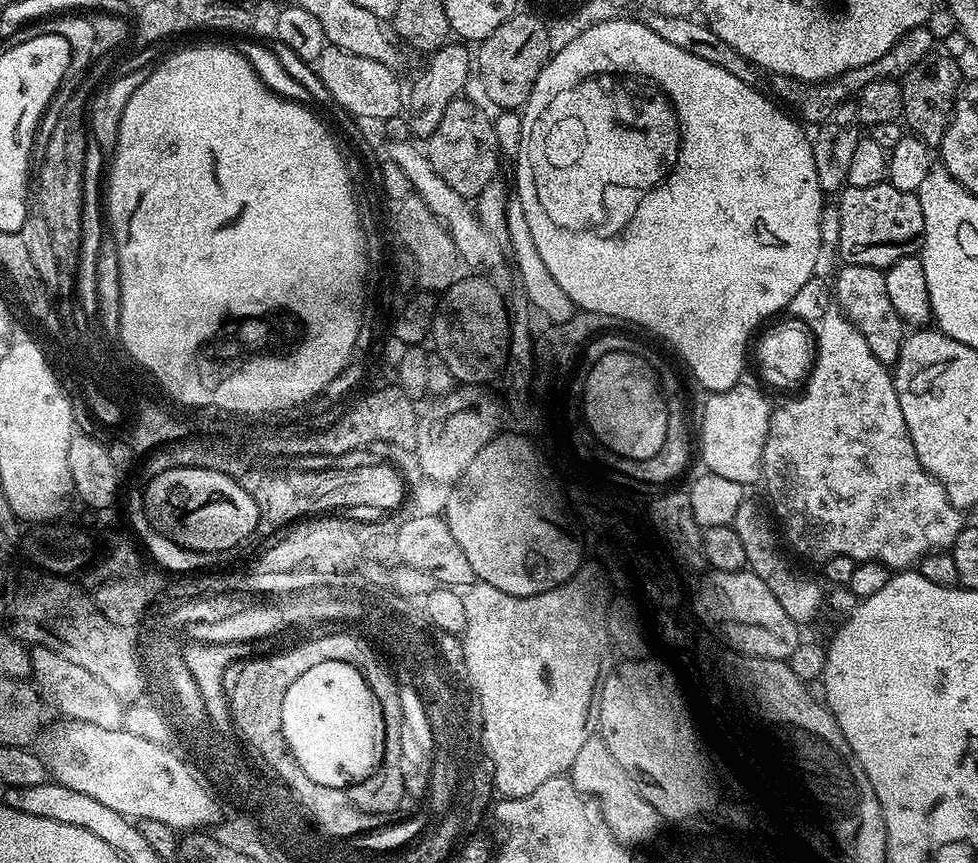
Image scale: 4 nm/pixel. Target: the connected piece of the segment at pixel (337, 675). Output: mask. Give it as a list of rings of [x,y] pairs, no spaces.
[[[320,660],[318,666],[310,666],[310,670],[306,670],[306,674],[302,674],[302,678],[298,678],[298,682],[294,682],[294,686],[290,686],[290,690],[286,690],[286,698],[282,702],[282,730],[288,743],[288,751],[296,759],[296,765],[314,782],[321,783],[323,786],[345,788],[348,785],[364,782],[377,771],[378,762],[384,756],[384,719],[380,713],[380,707],[376,704],[374,694],[370,690],[370,686],[362,678],[362,674],[357,668],[350,666],[346,662]]]

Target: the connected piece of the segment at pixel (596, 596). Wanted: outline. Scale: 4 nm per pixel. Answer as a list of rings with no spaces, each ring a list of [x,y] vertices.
[[[581,563],[570,578],[558,586],[533,596],[515,596],[483,582],[473,582],[463,589],[466,626],[462,647],[466,674],[471,680],[482,714],[480,742],[490,769],[491,787],[501,797],[513,800],[534,794],[542,782],[564,776],[571,769],[582,742],[589,739],[590,713],[602,680],[600,667],[610,649],[608,604],[610,581],[607,571],[596,564]]]

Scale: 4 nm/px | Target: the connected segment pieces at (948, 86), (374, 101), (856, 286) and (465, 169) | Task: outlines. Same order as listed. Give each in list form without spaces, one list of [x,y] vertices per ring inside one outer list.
[[[952,54],[929,55],[927,60],[918,62],[899,81],[904,107],[903,123],[907,131],[921,138],[929,146],[939,146],[952,118],[952,107],[962,87],[960,64]]]
[[[328,44],[323,50],[322,54],[318,54],[318,58],[314,62],[316,68],[316,76],[320,79],[322,87],[328,91],[328,96],[340,108],[345,108],[346,111],[352,115],[352,118],[357,117],[371,117],[388,119],[398,115],[405,107],[406,100],[402,95],[402,88],[400,92],[400,80],[396,77],[397,73],[391,68],[387,68],[382,62],[376,62],[374,58],[362,58],[358,54],[350,54],[344,52],[338,46]]]
[[[844,264],[841,269],[836,284],[834,280],[834,296],[835,299],[836,296],[840,299],[839,307],[870,342],[870,348],[874,350],[876,357],[884,364],[895,365],[906,335],[906,324],[900,319],[898,310],[894,310],[894,302],[890,302],[884,272],[874,266],[857,264]]]
[[[457,98],[446,106],[446,114],[442,114],[442,122],[438,122],[438,130],[427,137],[430,163],[443,181],[458,194],[467,198],[475,198],[491,180],[497,179],[502,151],[495,136],[493,117],[487,116],[472,100]]]

